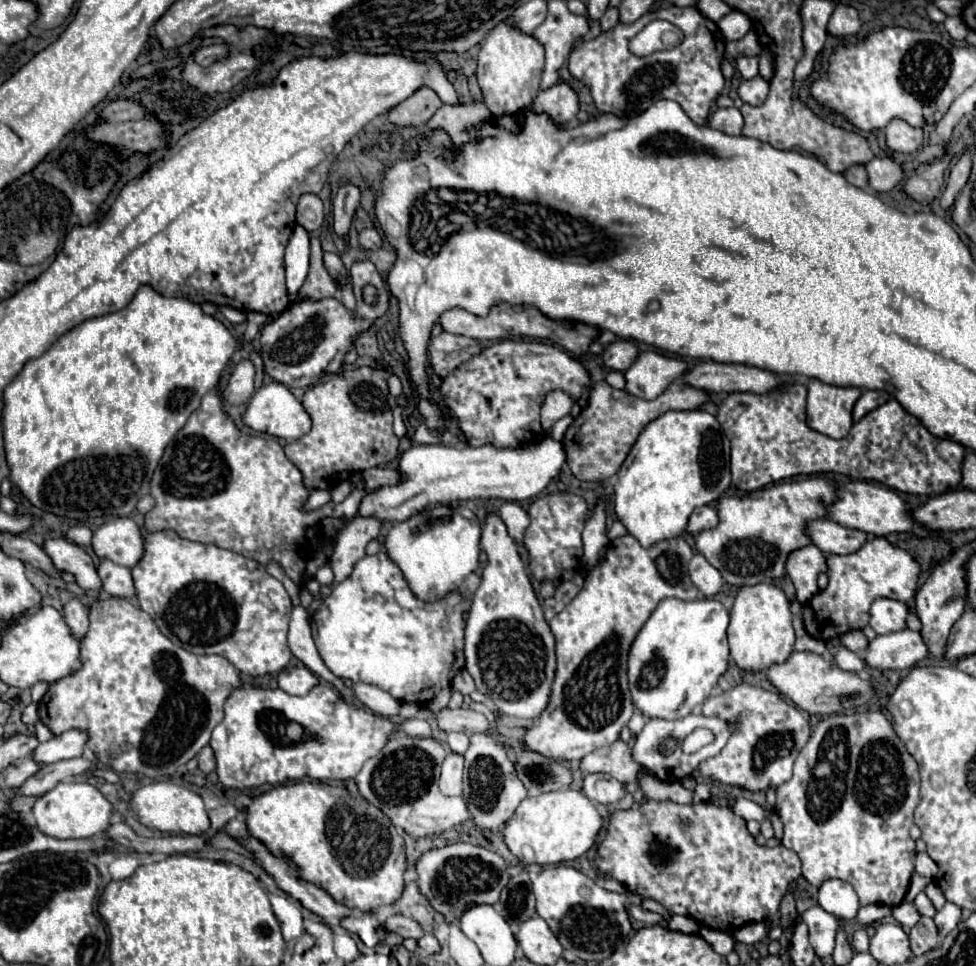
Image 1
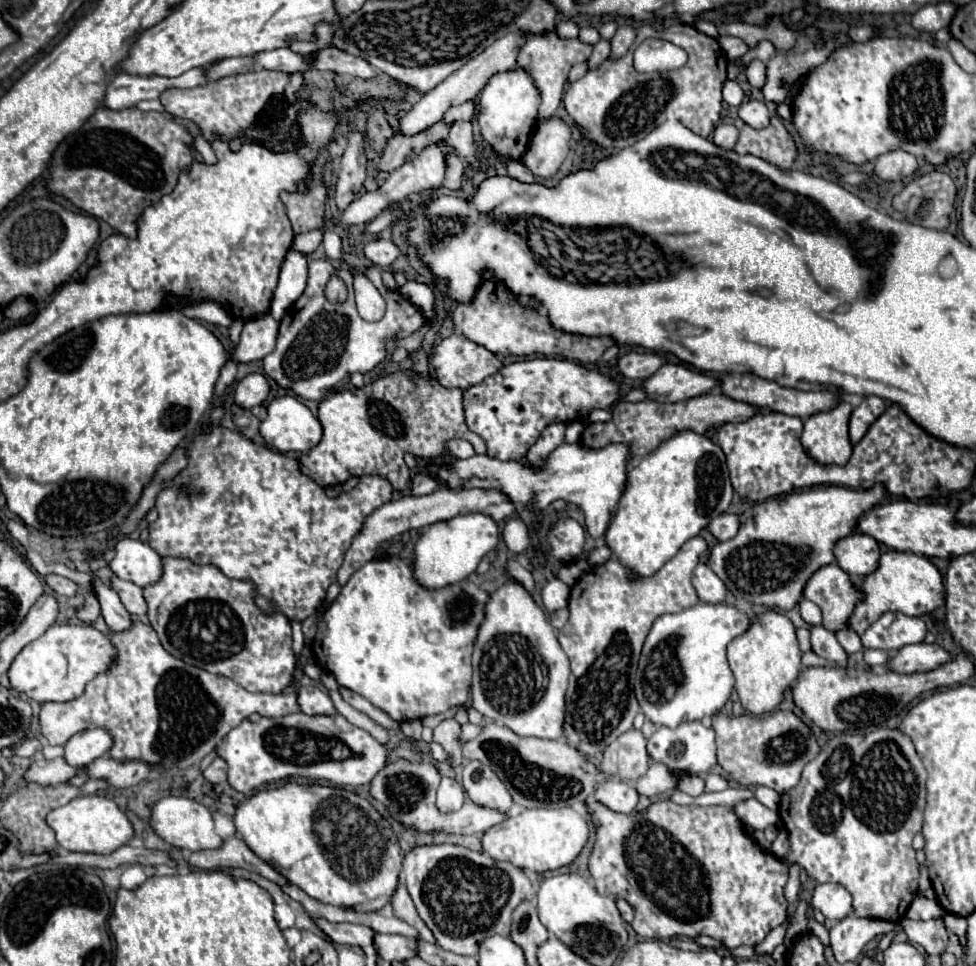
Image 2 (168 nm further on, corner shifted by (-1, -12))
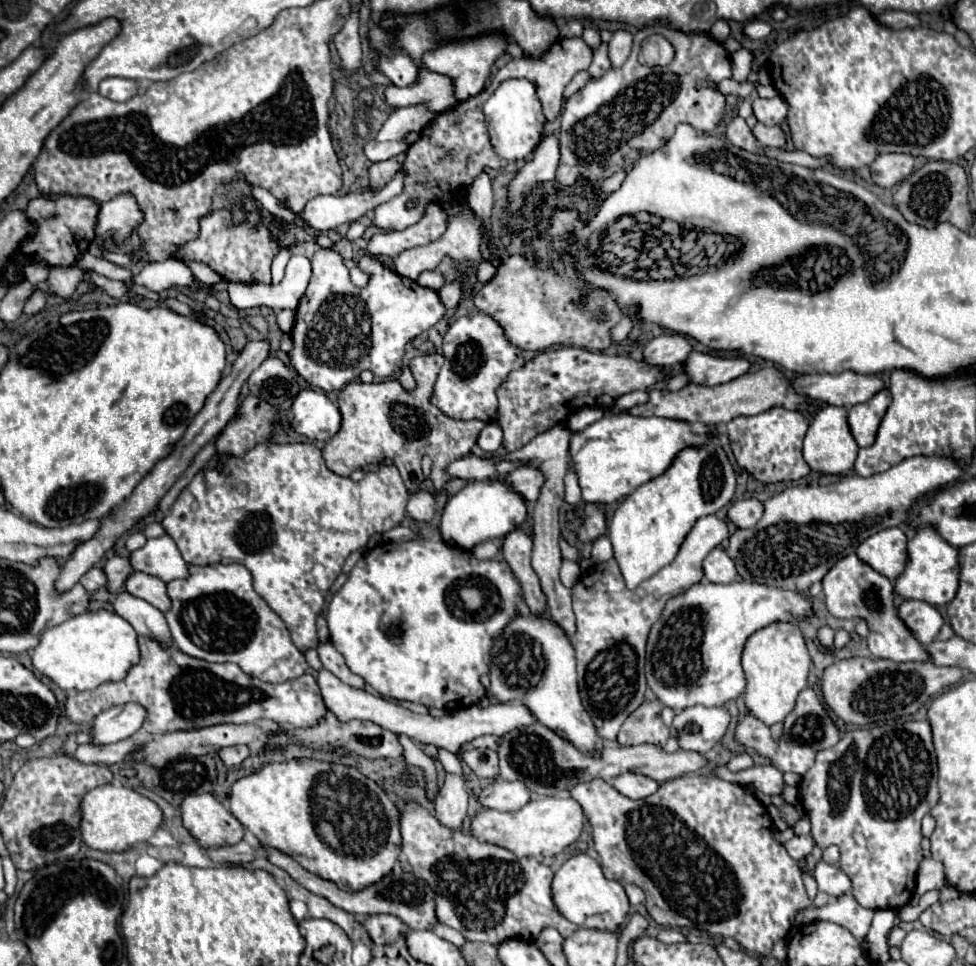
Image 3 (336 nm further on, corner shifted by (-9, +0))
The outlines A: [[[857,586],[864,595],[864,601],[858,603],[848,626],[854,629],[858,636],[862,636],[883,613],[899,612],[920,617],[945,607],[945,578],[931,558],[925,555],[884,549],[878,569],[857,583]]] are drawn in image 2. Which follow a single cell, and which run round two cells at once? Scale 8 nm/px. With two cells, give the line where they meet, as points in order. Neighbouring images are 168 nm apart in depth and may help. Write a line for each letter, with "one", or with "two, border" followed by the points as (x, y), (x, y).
A: one

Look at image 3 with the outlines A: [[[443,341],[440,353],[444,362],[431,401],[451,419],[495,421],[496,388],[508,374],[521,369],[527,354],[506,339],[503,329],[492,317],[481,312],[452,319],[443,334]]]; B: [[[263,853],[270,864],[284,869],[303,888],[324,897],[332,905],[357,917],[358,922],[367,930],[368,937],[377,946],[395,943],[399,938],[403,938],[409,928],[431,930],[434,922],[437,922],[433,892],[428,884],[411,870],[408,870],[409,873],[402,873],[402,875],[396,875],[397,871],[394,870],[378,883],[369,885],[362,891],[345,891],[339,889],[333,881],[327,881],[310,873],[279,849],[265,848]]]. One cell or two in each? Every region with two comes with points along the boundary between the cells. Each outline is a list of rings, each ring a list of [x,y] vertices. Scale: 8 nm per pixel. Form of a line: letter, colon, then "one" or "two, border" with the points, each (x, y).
A: one
B: two, border (357, 918), (365, 914), (393, 914), (408, 928)

